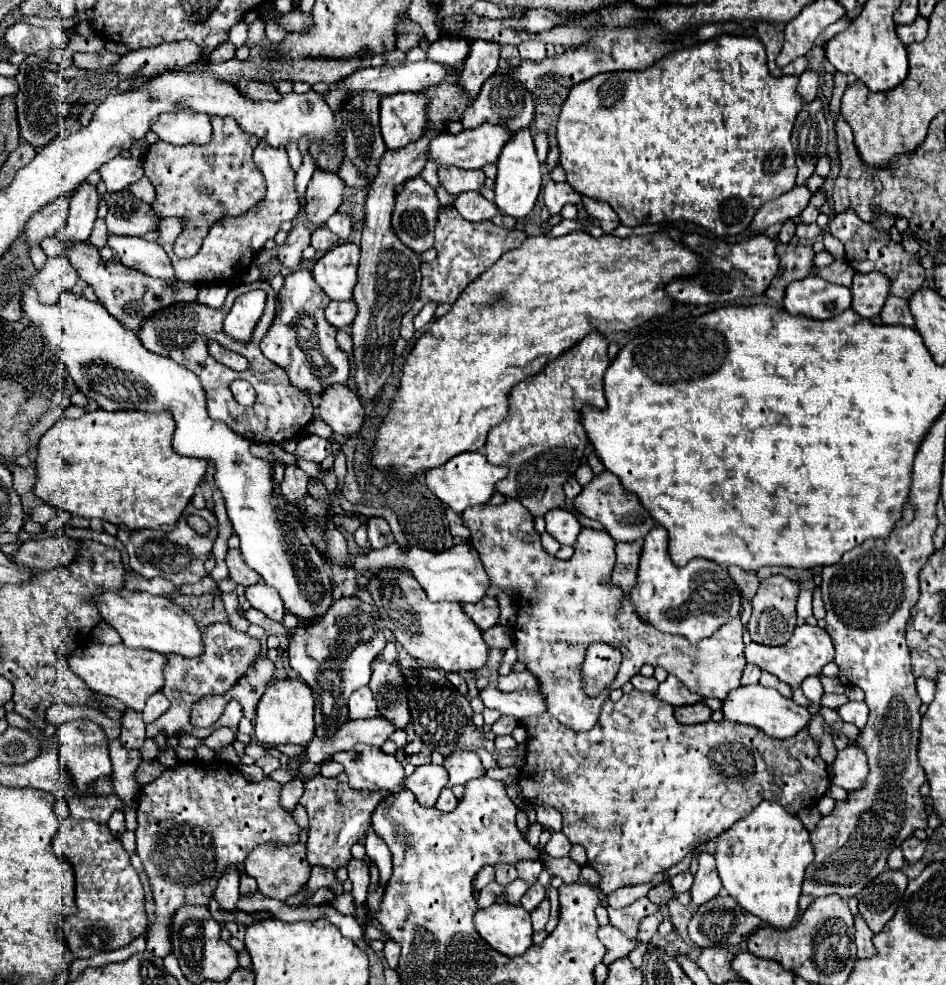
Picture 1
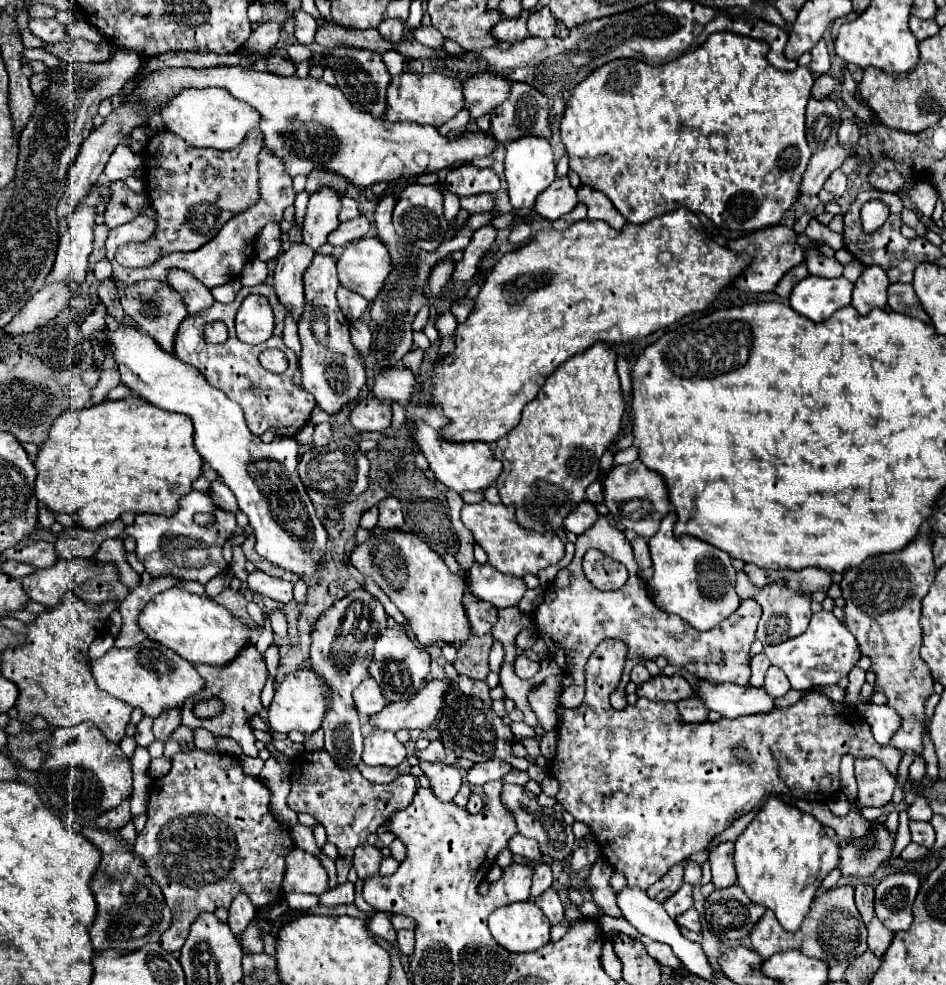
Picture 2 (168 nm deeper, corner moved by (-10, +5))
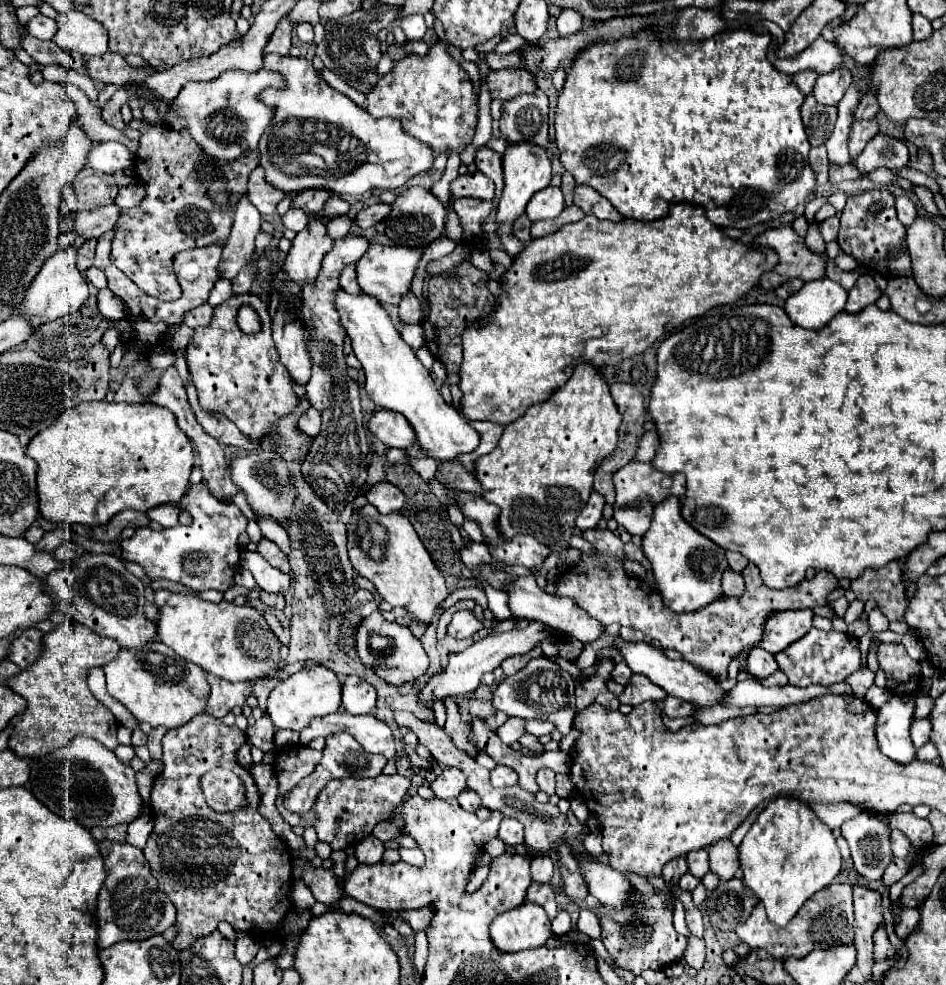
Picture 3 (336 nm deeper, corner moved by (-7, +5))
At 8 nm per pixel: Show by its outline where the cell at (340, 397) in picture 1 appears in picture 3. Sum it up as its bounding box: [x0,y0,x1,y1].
[365,409,413,449]

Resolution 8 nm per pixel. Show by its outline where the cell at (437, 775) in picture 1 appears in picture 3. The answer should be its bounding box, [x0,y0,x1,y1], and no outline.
[429,767,467,799]

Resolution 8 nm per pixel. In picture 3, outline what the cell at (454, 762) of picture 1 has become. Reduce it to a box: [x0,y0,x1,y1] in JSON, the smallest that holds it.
[491,765,517,787]

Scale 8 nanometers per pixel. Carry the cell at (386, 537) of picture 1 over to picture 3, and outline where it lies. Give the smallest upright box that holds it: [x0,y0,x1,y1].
[367,483,405,515]

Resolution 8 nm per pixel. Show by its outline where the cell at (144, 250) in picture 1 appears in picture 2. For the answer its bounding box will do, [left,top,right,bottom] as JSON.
[168,269,214,315]

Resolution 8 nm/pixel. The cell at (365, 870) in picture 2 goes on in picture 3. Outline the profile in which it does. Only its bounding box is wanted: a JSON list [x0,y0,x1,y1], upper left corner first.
[355,835,383,865]

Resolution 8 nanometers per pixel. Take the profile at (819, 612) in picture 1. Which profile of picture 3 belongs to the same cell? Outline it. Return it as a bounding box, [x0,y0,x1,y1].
[844,599,865,624]

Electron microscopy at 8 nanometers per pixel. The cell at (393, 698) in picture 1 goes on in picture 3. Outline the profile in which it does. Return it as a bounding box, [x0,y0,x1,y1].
[357,611,429,685]

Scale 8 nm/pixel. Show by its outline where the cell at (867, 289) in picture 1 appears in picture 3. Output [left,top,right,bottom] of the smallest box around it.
[845,273,881,313]

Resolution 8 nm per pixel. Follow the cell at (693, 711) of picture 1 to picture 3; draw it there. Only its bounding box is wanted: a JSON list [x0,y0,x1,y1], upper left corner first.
[663,697,697,719]

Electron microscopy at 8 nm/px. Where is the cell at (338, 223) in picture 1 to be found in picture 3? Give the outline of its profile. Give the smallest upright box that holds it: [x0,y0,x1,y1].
[323,195,351,219]

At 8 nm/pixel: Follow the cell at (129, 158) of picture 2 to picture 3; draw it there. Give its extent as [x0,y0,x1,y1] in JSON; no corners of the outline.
[85,141,133,173]

